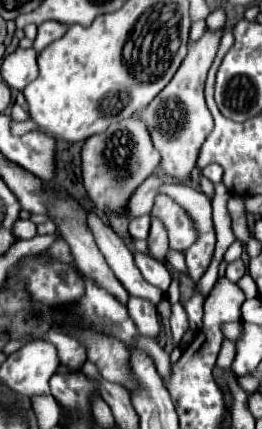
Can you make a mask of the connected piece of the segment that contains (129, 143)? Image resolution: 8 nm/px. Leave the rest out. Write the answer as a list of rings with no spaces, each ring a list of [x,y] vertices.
[[[134,117],[110,125],[106,133],[90,137],[82,147],[84,187],[94,205],[102,211],[114,209],[120,215],[124,215],[124,205],[134,193],[134,189],[146,177],[150,177],[158,169],[158,165],[160,157],[150,141],[150,135],[146,135],[146,127]]]

